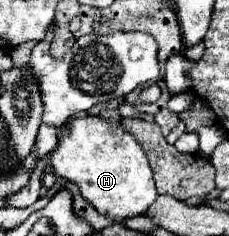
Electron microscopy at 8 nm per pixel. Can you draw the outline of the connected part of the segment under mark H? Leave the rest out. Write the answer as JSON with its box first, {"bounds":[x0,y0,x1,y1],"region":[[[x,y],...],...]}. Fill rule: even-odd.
{"bounds":[49,116,157,220],"region":[[[87,116],[61,124],[49,164],[57,176],[77,184],[83,198],[111,220],[139,216],[157,198],[147,156],[141,144],[123,128],[121,120],[109,122],[99,116]]]}

